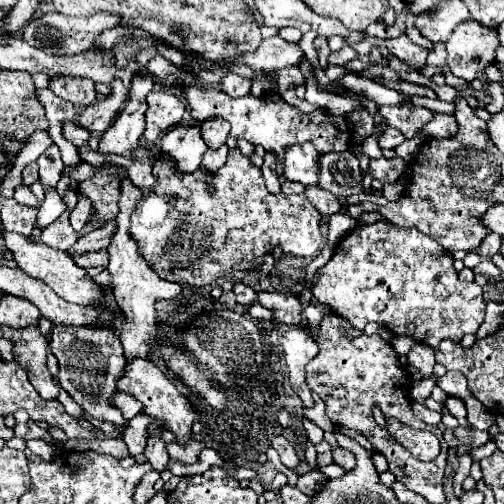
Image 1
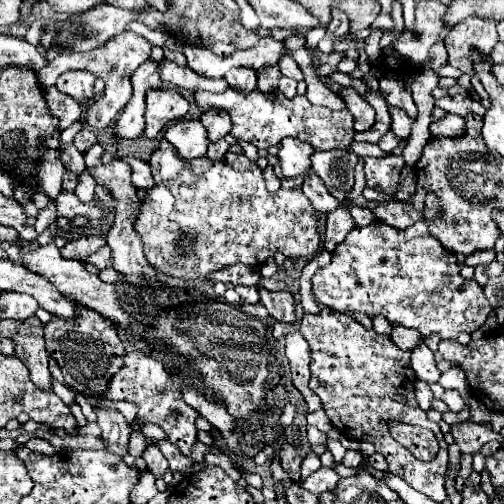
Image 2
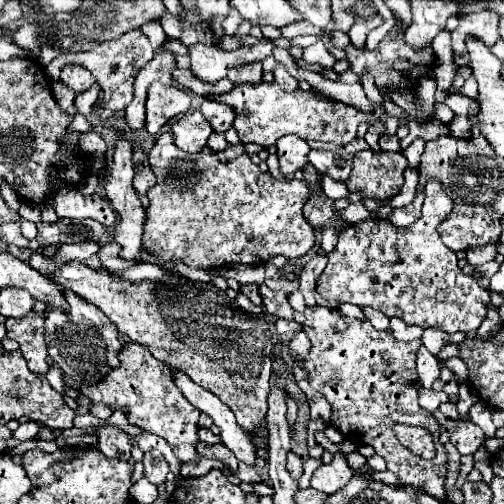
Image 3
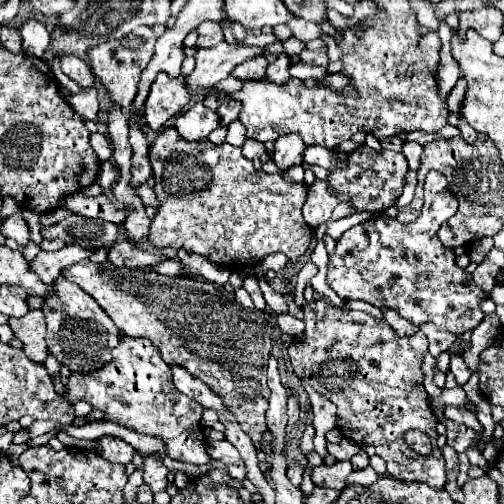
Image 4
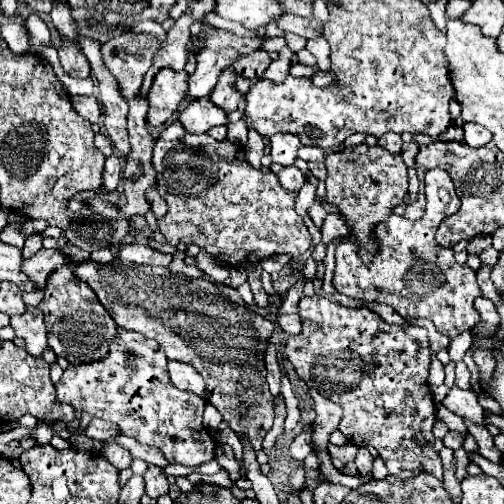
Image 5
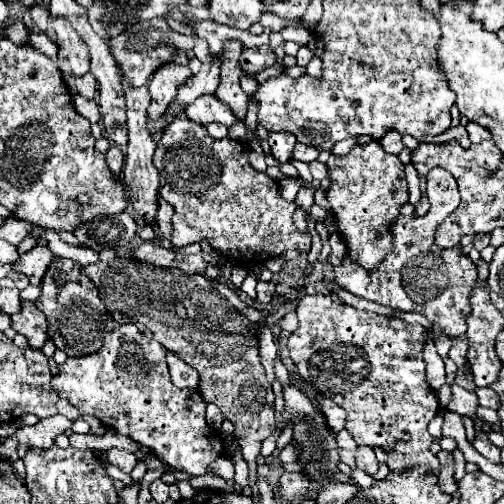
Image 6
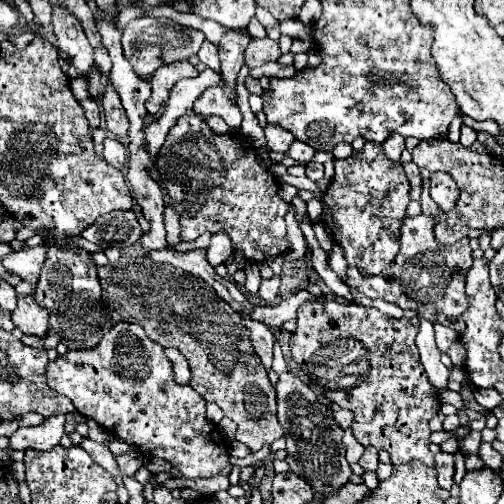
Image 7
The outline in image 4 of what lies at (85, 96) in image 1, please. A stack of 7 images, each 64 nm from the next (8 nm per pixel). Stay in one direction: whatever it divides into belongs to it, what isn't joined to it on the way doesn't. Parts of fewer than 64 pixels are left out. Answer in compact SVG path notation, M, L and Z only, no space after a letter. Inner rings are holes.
M62 54L60 60L62 60L62 72L66 76L70 76L72 80L76 80L80 86L90 88L94 84L94 74L82 58L78 58L74 54Z

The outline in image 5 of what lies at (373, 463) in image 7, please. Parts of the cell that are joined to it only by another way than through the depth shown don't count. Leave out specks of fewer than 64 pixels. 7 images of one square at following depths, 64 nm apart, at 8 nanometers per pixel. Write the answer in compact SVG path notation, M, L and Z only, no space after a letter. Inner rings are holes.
M360 448L358 454L356 454L356 460L354 460L354 464L358 466L358 472L364 474L364 476L370 474L372 472L372 462L374 462L374 458L368 452L368 448Z

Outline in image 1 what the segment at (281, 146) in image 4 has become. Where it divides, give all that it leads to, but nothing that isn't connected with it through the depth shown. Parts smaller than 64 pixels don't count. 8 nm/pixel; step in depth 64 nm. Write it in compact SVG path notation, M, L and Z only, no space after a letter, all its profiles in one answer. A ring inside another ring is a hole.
M304 142L296 146L288 146L284 158L284 176L288 180L302 182L304 186L318 184L316 160L318 160L318 152L312 144Z

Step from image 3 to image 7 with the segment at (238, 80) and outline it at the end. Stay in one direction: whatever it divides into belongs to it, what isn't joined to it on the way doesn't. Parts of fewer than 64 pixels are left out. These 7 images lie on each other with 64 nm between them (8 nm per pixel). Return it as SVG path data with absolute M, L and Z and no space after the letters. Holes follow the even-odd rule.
M262 38L262 40L252 40L246 48L246 54L244 54L244 62L248 68L256 68L256 66L262 66L264 62L270 62L270 60L278 60L280 58L280 42L278 40L272 40L272 38Z

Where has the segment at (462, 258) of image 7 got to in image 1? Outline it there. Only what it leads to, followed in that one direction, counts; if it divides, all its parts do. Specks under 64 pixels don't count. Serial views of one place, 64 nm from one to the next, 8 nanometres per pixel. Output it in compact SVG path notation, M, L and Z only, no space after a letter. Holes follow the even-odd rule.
M386 220L376 224L358 224L334 248L332 260L318 270L318 282L312 286L314 298L344 316L356 330L364 330L366 322L382 322L394 334L412 334L420 344L436 348L444 338L460 340L464 334L476 334L484 322L486 302L476 282L462 282L454 270L454 258L434 238L418 228L394 228Z

